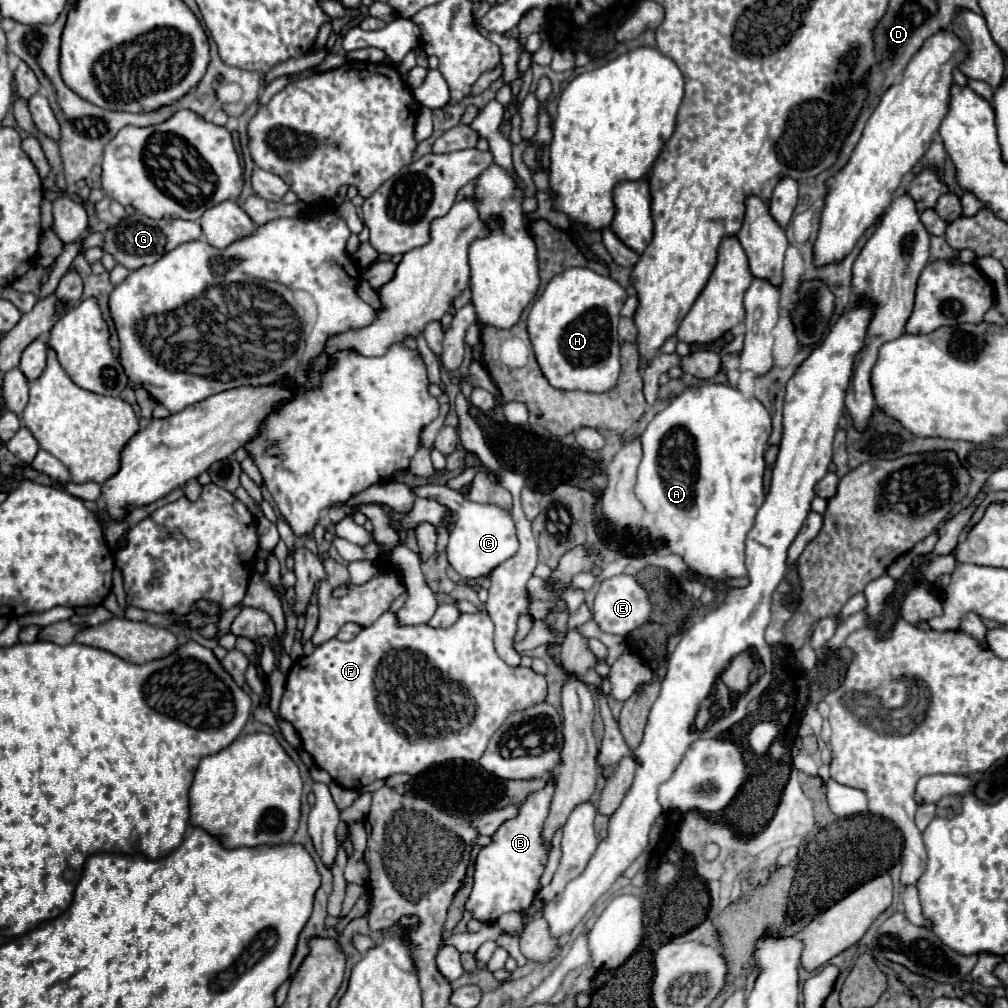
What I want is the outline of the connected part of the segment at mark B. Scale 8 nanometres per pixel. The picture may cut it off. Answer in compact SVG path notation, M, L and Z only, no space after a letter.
M550 777L540 791L530 793L518 805L516 817L506 819L496 829L496 833L490 837L492 839L490 845L480 849L474 863L472 893L466 901L466 911L470 911L474 919L482 923L490 923L498 919L502 913L526 911L532 905L540 889L542 873L548 863L548 841L542 837L542 829L550 813L554 789L556 789L556 781L554 777Z

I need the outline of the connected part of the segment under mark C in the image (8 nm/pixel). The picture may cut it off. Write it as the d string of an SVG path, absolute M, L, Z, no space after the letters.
M441 484L422 485L422 487L414 487L412 493L416 497L430 497L436 499L440 503L444 503L446 507L450 507L450 511L458 513L458 523L454 527L454 531L450 533L450 543L446 549L448 555L448 563L466 579L474 579L474 577L482 577L488 575L496 565L504 563L508 557L512 557L518 551L518 539L516 539L516 527L514 521L510 517L508 511L496 507L496 505L480 505L474 503L470 499L466 499L464 495L460 495L458 491L452 491L450 487Z

